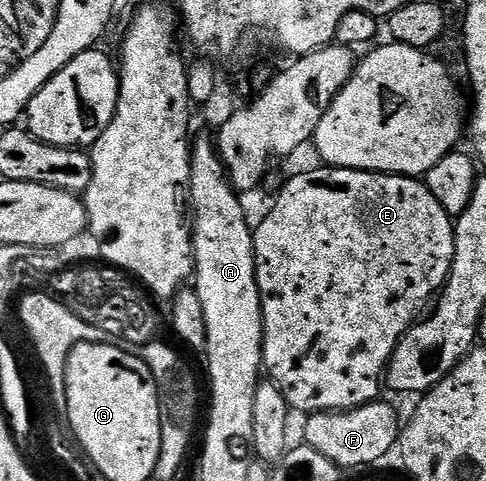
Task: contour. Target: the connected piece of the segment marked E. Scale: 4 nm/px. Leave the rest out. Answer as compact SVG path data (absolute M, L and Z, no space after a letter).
M319 165L316 171L295 175L279 191L267 216L254 228L255 280L263 306L263 366L270 382L277 384L292 412L351 411L380 398L379 383L384 382L387 363L393 357L405 332L419 322L447 281L455 256L455 224L453 216L441 209L441 201L429 193L426 182L410 175L385 175L378 171L354 171L348 167Z

